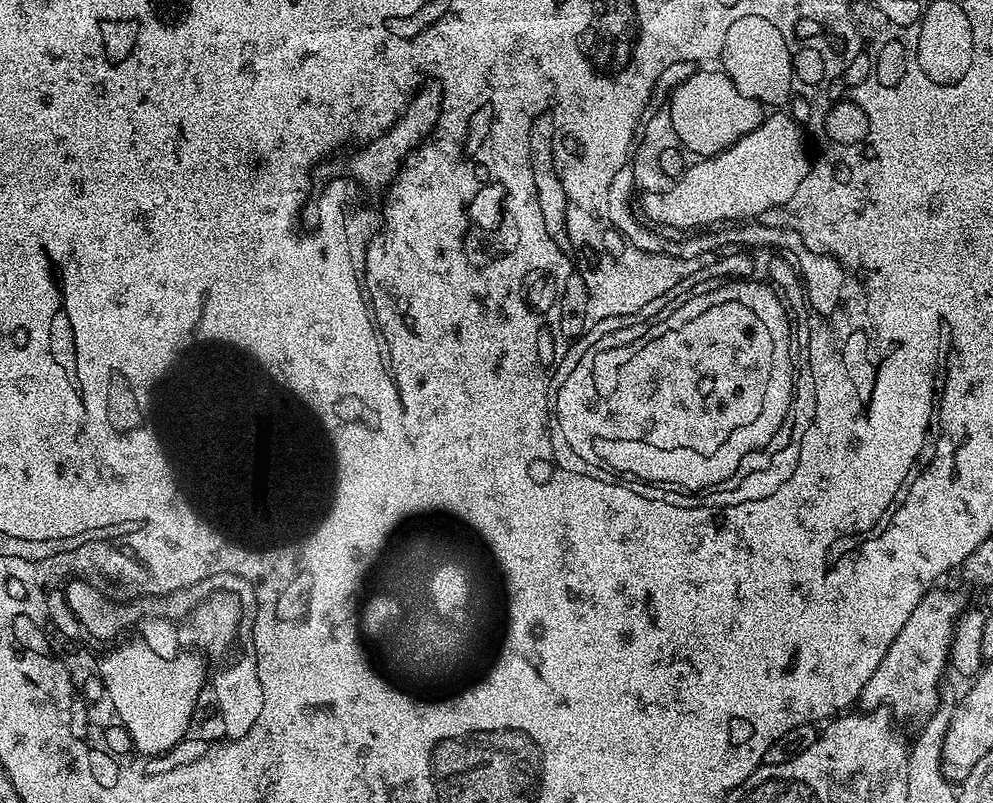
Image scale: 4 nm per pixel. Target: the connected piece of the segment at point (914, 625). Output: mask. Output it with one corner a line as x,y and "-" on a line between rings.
936,586
929,590
914,606
914,614
906,626
902,626
902,634
890,642
890,650
886,650
886,658
878,662
878,670
866,682
858,701
864,710
887,710
893,717
901,716
904,720
923,721
938,706
942,681
945,679
944,668
949,667
948,651
952,645
952,635
961,612
966,603
956,592

